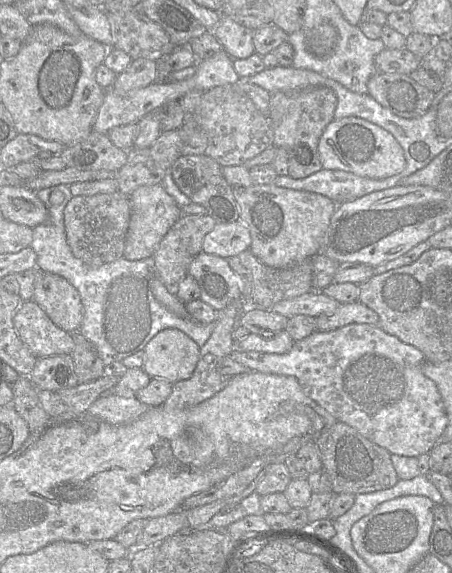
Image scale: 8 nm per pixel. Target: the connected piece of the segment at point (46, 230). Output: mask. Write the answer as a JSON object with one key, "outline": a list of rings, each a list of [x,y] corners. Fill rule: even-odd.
{"outline":[[[60,184],[35,191],[48,211],[47,221],[33,229],[30,247],[37,256],[37,269],[65,278],[80,294],[83,320],[79,331],[94,346],[100,359],[107,366],[143,350],[146,344],[164,329],[177,329],[191,338],[199,347],[209,339],[215,321],[201,324],[190,317],[181,318],[164,308],[153,296],[148,282],[153,275],[152,258],[129,261],[119,258],[99,267],[90,267],[74,257],[67,244],[64,227],[64,209],[72,199],[69,185]],[[53,191],[64,194],[63,201],[54,205],[50,195]]]}

